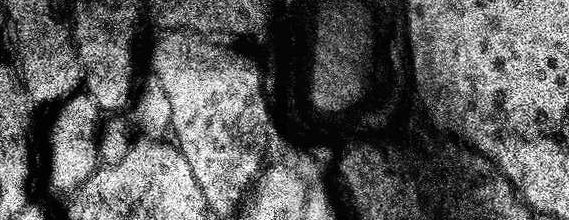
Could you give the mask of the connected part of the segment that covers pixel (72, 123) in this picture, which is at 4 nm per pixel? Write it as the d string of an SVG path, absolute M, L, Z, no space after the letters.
M79 92L56 107L53 127L49 130L49 186L64 196L72 195L99 169L97 139L99 111L88 93Z

